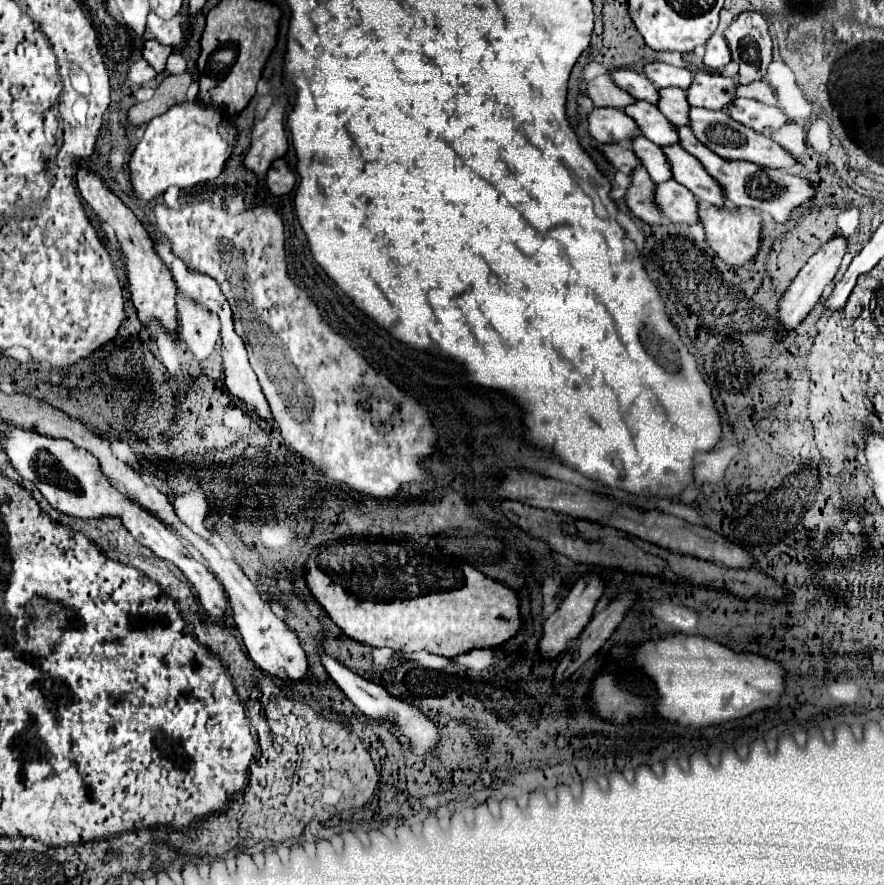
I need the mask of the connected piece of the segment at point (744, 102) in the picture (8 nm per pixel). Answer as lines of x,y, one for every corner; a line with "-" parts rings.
735,99
735,103
731,103
729,107
729,115
755,131
767,129
775,133
789,123
789,117
779,107
765,105
755,99

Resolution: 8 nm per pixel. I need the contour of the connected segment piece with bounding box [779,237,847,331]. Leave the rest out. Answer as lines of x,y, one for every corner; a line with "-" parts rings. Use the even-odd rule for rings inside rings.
835,237
831,239
827,245
823,245
809,261
807,265
797,273
797,277
793,279
793,283
789,285
789,289
785,291
785,295
781,297
781,303
779,303
779,311
781,311
781,331
789,331
793,327
797,327
801,323
801,319
805,319
805,315
811,311
811,307
819,301
819,297
823,295
825,287
829,287
835,279
835,273
841,265
841,259
845,255
845,249
847,249
847,241
843,237

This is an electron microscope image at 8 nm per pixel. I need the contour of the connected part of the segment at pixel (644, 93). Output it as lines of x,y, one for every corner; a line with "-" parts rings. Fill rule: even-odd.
619,69
619,71
613,71
611,77
621,89
629,91
635,99
643,99
653,105
659,103
659,89
645,75
639,75
629,69

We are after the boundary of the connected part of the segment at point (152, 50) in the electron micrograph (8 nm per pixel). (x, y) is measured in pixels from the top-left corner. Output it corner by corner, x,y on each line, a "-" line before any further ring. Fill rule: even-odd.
145,41
145,45
143,45
143,59
157,71
157,73
161,73
163,69
165,69
165,61
167,61
167,57
171,55
171,47
167,47
167,45
161,45
161,43
157,43
157,41

